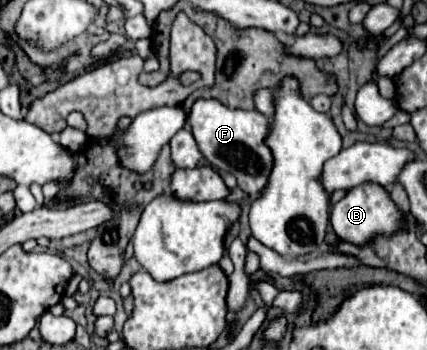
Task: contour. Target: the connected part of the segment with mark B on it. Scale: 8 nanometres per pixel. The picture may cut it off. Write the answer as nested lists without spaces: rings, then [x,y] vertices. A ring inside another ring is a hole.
[[[362,184],[362,186],[348,190],[348,194],[340,202],[334,204],[332,214],[330,214],[330,222],[332,222],[338,238],[354,242],[358,246],[368,244],[378,234],[388,236],[390,232],[404,228],[402,212],[398,212],[396,204],[390,200],[390,194],[384,188],[378,188],[378,184]]]

